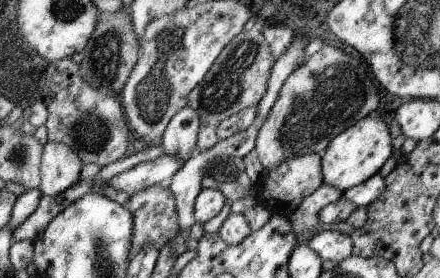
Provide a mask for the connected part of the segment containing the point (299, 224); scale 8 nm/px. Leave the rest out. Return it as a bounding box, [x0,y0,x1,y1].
[288,184,342,234]

